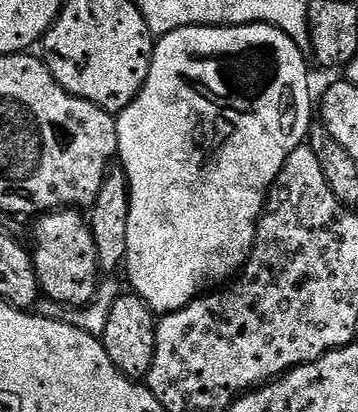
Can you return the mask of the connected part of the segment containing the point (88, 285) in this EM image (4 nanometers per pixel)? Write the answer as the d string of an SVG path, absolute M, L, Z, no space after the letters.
M58 209L43 214L37 221L36 249L31 254L41 294L60 305L90 304L96 297L102 266L89 218L75 209Z

